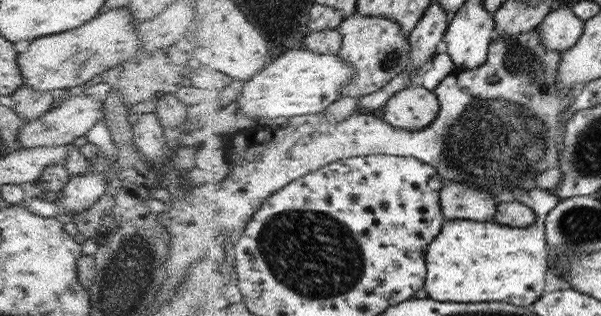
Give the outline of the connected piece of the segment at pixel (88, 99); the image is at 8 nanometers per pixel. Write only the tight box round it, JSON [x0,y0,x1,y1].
[18,94,105,148]

